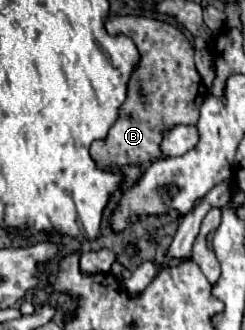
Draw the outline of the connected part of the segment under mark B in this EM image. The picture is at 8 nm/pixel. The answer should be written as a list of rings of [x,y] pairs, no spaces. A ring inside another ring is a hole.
[[[110,17],[104,23],[110,35],[130,37],[140,53],[140,61],[128,81],[128,95],[120,107],[120,117],[110,127],[108,137],[90,145],[90,157],[100,169],[138,165],[162,157],[160,143],[164,129],[176,125],[196,125],[198,109],[208,91],[194,67],[194,47],[182,31],[158,19],[148,17]]]

